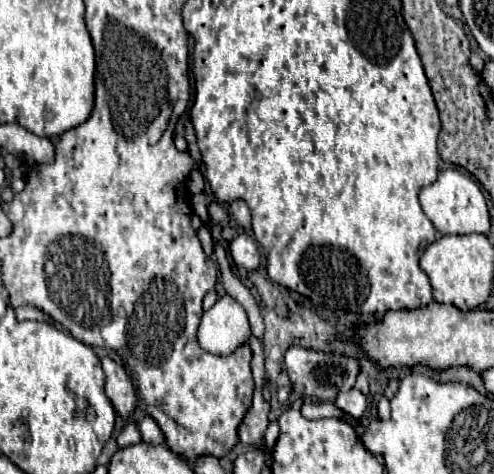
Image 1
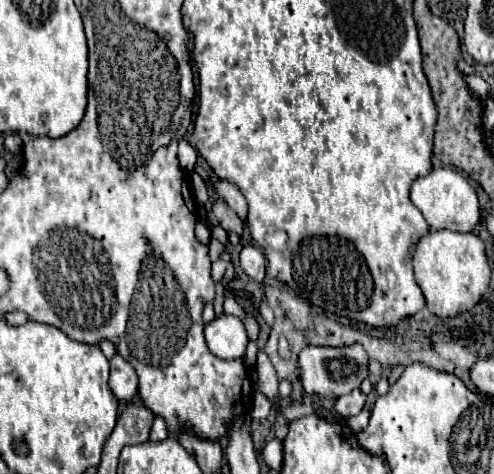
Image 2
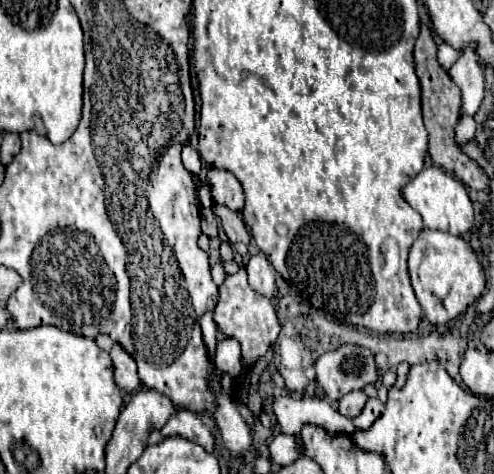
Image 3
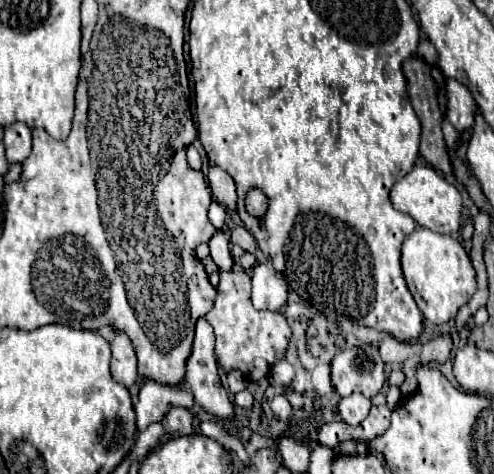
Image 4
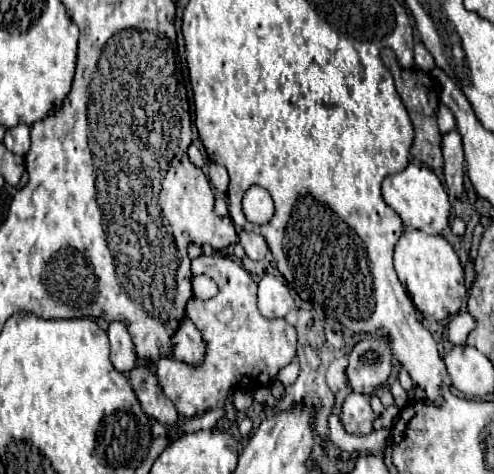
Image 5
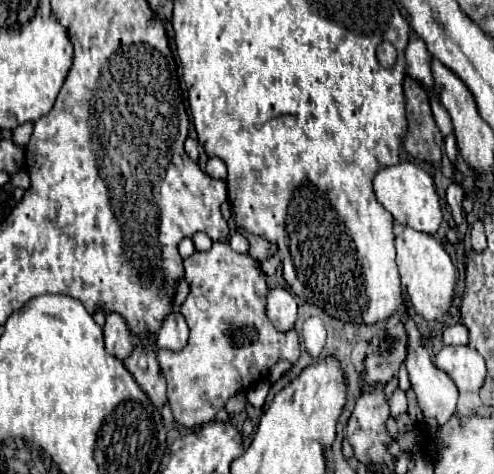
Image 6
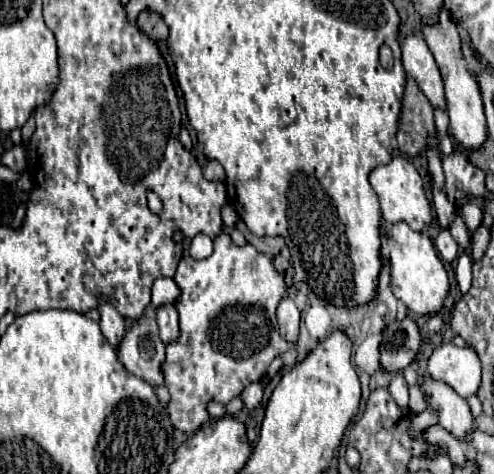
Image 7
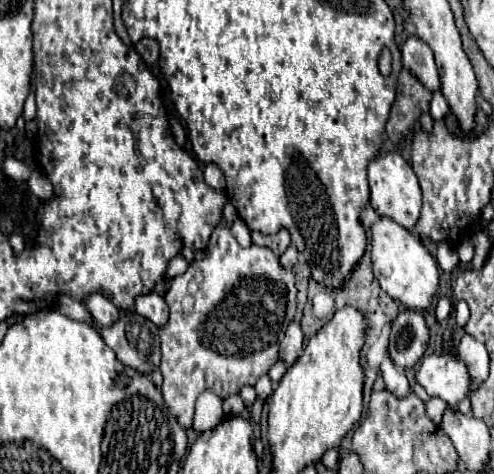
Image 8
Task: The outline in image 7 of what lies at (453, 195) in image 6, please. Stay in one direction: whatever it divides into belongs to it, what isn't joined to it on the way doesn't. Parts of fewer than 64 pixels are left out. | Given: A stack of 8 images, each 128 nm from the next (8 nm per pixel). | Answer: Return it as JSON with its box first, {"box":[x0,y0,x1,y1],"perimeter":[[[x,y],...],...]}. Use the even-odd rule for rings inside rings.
{"box":[450,216,470,250],"perimeter":[[[456,216],[456,220],[450,224],[450,232],[462,250],[470,248],[470,232],[468,232],[468,228],[460,216]]]}

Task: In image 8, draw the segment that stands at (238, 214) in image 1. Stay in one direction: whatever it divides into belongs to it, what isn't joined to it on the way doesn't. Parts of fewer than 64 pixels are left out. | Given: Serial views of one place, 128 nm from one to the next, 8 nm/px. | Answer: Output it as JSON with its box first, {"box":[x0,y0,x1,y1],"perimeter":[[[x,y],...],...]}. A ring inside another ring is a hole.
{"box":[204,164,224,190],"perimeter":[[[208,164],[208,166],[206,166],[206,170],[204,170],[204,180],[206,180],[208,186],[224,190],[224,174],[222,174],[222,170],[220,170],[216,164]]]}

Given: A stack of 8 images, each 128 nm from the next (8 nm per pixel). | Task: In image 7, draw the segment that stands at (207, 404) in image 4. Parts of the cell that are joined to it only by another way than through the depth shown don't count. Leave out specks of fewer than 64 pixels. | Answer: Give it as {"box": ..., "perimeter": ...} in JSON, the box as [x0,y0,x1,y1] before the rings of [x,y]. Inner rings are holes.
{"box":[156,306,180,344],"perimeter":[[[162,306],[156,312],[156,320],[158,320],[158,328],[160,328],[160,340],[164,344],[176,342],[180,336],[180,326],[178,326],[178,312],[174,306]]]}

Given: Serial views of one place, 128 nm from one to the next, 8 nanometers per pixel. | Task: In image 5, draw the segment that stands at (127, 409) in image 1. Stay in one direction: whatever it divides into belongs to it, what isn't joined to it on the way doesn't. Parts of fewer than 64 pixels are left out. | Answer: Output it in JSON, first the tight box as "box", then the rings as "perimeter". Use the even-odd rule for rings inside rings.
{"box":[108,322,136,374],"perimeter":[[[112,322],[108,328],[108,338],[110,338],[110,360],[114,368],[122,374],[128,374],[136,366],[136,352],[134,344],[130,340],[130,334],[122,322]]]}

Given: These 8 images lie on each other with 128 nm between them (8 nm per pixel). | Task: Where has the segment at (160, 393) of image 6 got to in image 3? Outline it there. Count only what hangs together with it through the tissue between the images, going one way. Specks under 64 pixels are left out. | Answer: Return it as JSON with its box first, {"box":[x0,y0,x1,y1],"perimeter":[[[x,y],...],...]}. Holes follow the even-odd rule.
{"box":[160,410,214,452],"perimeter":[[[178,410],[170,416],[170,422],[160,430],[162,436],[180,436],[200,444],[206,452],[214,452],[214,436],[202,424],[200,416],[190,410]]]}

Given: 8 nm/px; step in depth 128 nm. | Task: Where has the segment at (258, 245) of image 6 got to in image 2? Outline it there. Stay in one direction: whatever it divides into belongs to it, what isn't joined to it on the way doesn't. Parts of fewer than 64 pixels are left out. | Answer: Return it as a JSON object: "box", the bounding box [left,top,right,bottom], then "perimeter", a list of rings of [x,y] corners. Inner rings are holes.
{"box":[212,200,242,234],"perimeter":[[[216,200],[214,206],[212,206],[212,212],[214,216],[218,218],[220,226],[226,230],[226,232],[236,232],[236,234],[242,234],[242,220],[236,216],[236,212],[232,212],[226,202],[222,200]]]}

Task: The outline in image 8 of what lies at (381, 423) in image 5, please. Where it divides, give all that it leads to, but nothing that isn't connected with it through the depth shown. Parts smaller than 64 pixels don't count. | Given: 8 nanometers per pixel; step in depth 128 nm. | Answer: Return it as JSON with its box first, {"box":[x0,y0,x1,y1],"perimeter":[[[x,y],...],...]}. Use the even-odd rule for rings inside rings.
{"box":[380,354,410,398],"perimeter":[[[386,354],[382,366],[380,366],[380,372],[384,376],[384,382],[386,382],[386,388],[396,396],[396,398],[404,398],[410,394],[410,384],[408,384],[408,378],[404,374],[398,372],[398,368],[392,364],[390,356]]]}

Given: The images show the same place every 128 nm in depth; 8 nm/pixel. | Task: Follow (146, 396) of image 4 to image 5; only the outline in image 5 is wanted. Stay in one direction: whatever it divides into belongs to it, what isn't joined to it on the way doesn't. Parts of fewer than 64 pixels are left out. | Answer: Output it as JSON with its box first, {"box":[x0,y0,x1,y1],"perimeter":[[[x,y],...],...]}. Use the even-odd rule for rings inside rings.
{"box":[156,256,296,418],"perimeter":[[[200,256],[192,260],[192,274],[206,274],[218,284],[214,298],[188,302],[188,318],[198,326],[206,342],[204,366],[192,368],[168,356],[156,362],[156,378],[162,392],[186,418],[200,416],[210,408],[222,408],[228,388],[258,390],[270,386],[278,370],[296,356],[296,330],[282,318],[268,320],[260,316],[256,308],[256,280],[240,262],[228,256]]]}

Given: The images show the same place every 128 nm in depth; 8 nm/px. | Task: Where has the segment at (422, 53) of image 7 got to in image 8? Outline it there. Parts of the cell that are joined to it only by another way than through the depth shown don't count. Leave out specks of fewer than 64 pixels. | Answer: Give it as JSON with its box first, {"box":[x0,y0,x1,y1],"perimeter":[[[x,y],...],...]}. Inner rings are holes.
{"box":[402,36,440,92],"perimeter":[[[410,36],[402,46],[402,66],[410,70],[430,92],[440,90],[438,68],[434,64],[434,54],[418,36]]]}

